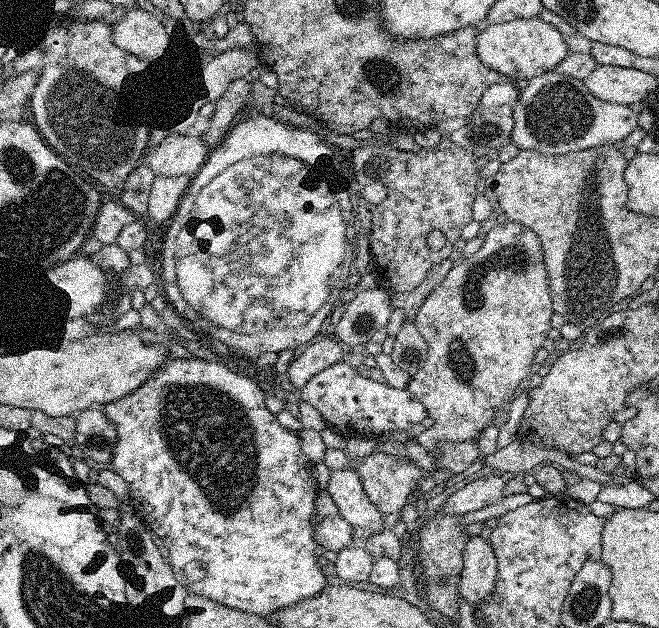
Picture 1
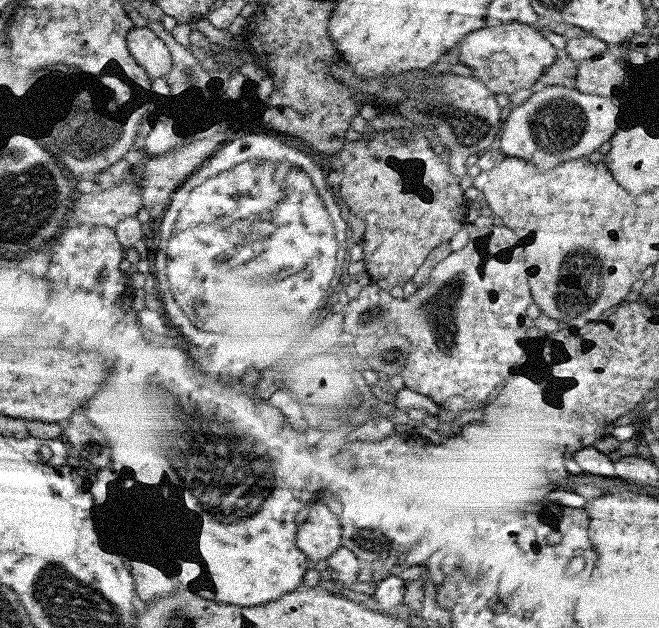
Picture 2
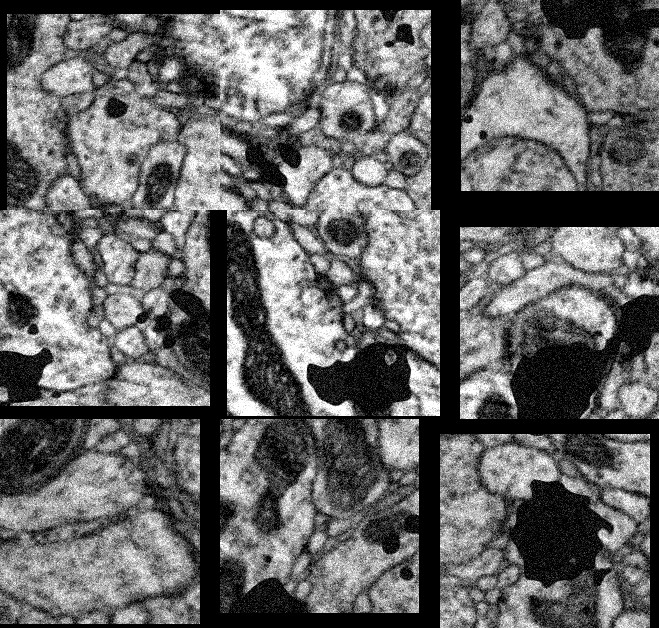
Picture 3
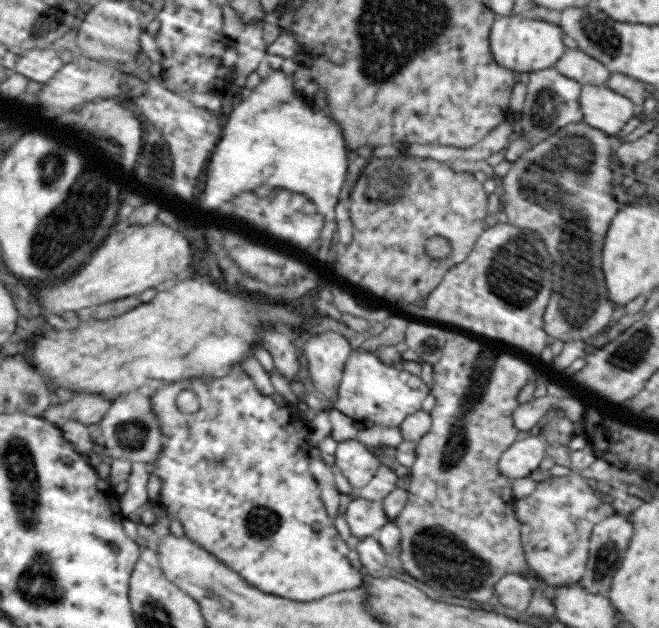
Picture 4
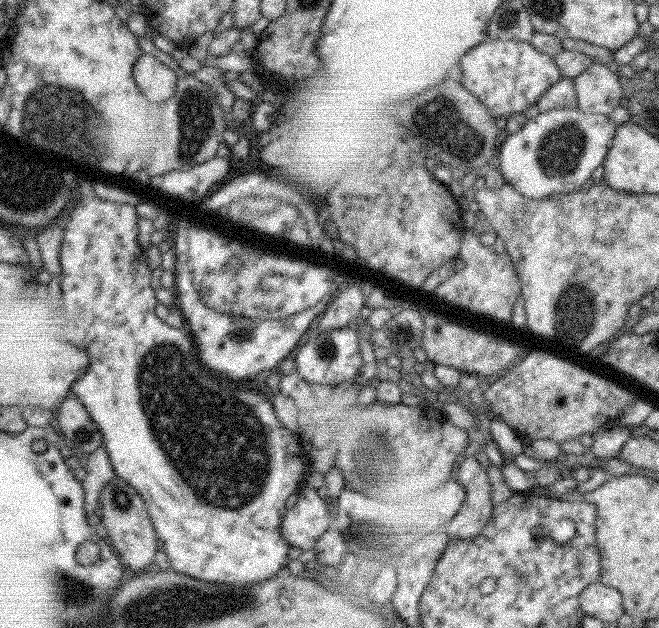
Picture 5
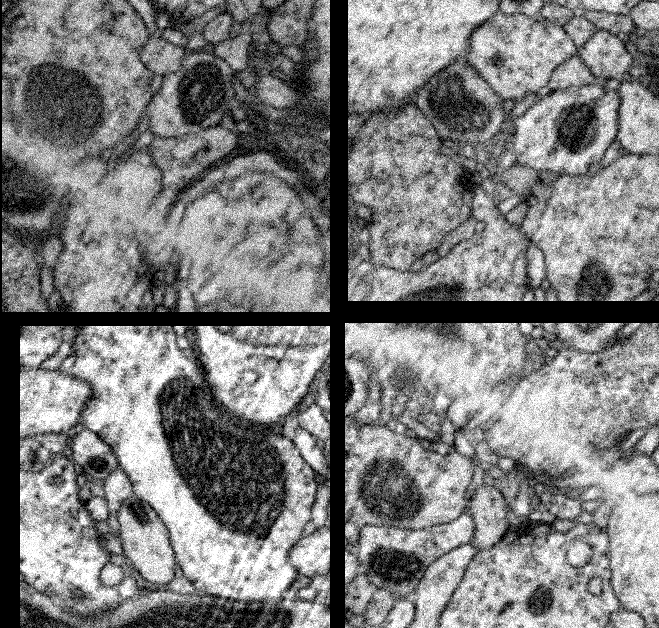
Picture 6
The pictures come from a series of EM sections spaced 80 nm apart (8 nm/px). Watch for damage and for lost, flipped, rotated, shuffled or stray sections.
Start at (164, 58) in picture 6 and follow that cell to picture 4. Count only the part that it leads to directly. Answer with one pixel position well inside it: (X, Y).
(110, 32)

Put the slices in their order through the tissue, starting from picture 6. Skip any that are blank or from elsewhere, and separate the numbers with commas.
6, 5, 2, 1, 3, 4

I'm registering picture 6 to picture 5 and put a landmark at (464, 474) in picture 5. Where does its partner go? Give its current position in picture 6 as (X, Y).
(480, 503)

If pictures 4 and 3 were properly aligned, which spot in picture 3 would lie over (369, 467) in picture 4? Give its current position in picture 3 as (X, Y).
(131, 259)

